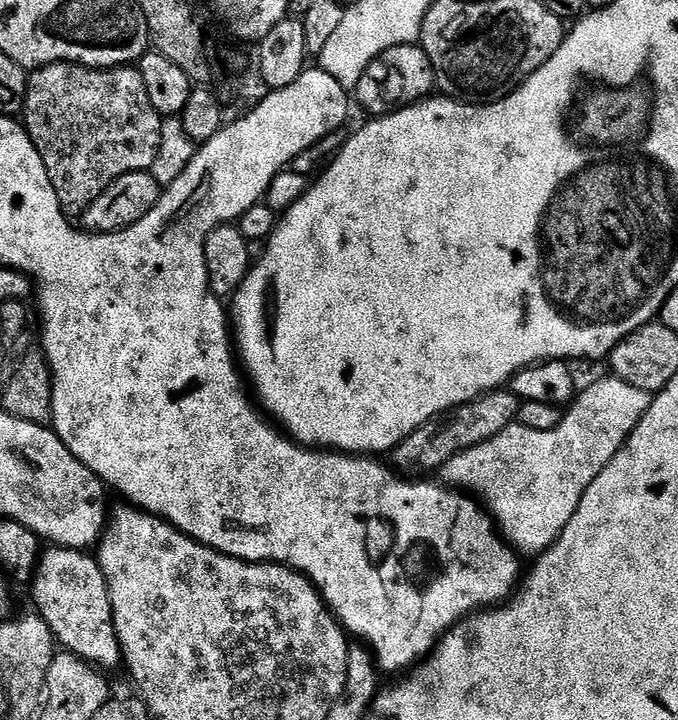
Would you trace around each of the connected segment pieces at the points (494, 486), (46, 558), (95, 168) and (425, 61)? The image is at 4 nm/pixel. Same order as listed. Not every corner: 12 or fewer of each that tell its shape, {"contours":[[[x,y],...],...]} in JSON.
{"contours":[[[615,378],[554,430],[519,422],[438,469],[521,557],[566,530],[653,397]],[[43,549],[35,611],[63,651],[120,668],[95,555]],[[45,64],[22,123],[69,213],[154,166],[139,67]],[[419,43],[386,50],[358,78],[369,117],[429,99],[436,88]]]}

